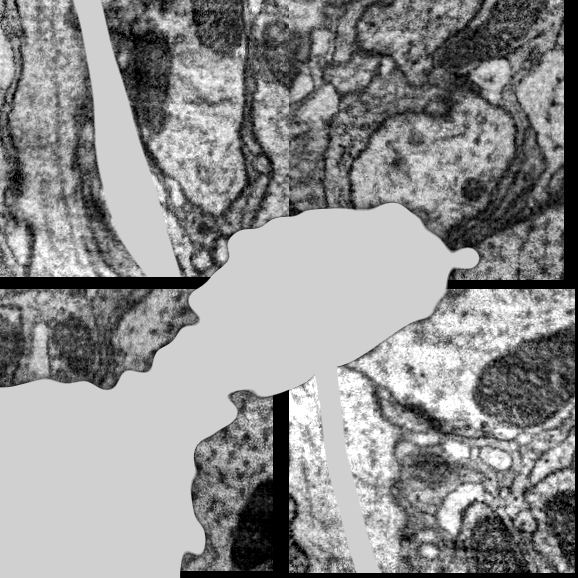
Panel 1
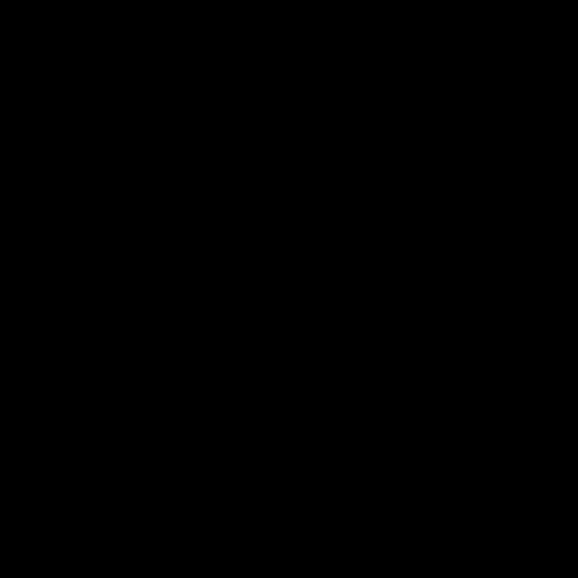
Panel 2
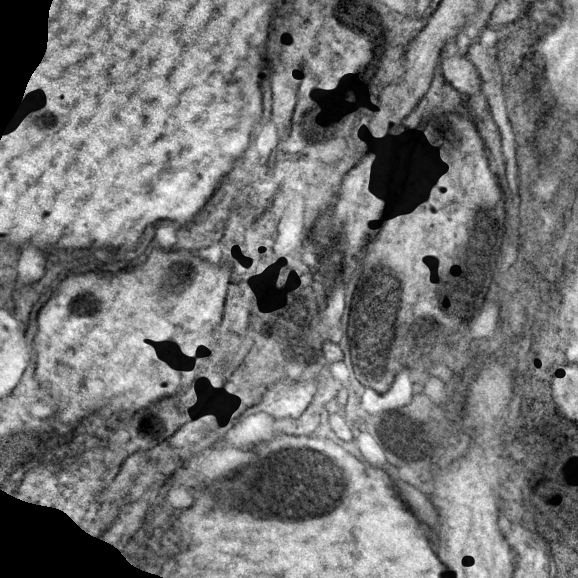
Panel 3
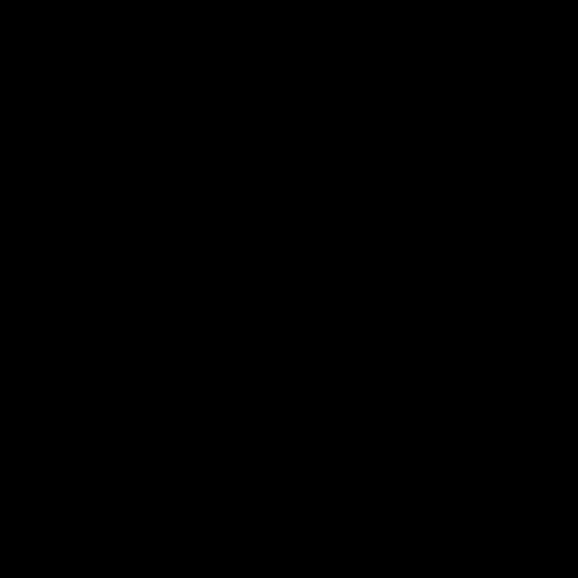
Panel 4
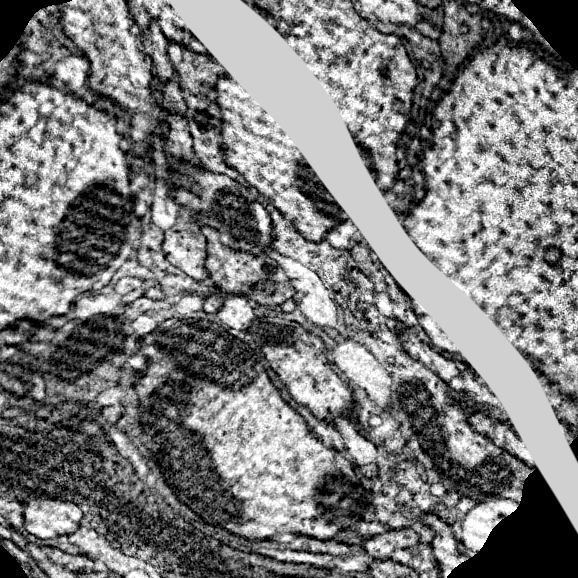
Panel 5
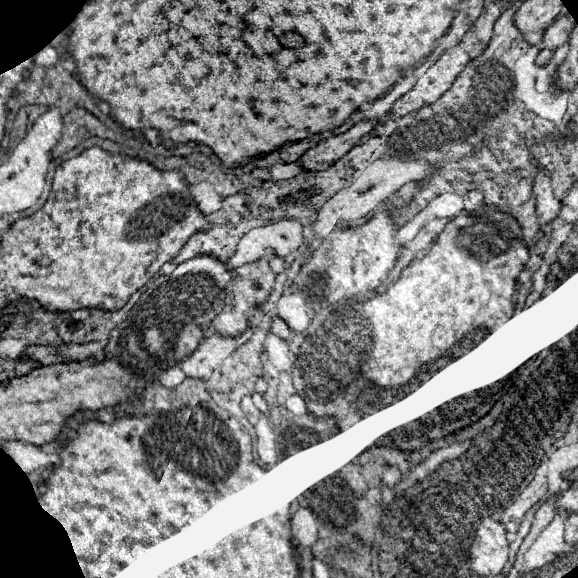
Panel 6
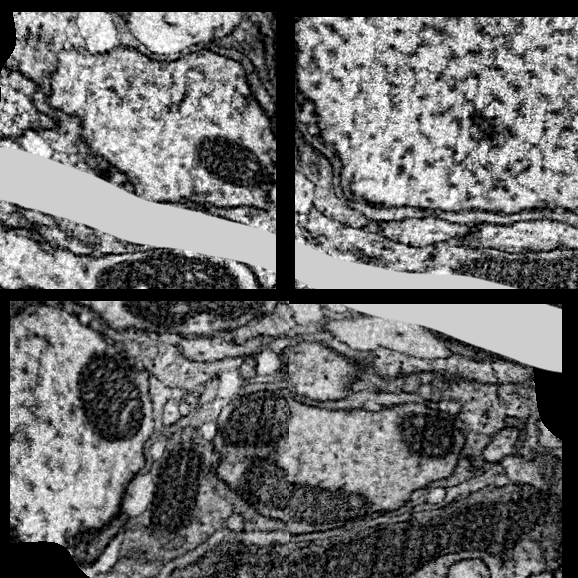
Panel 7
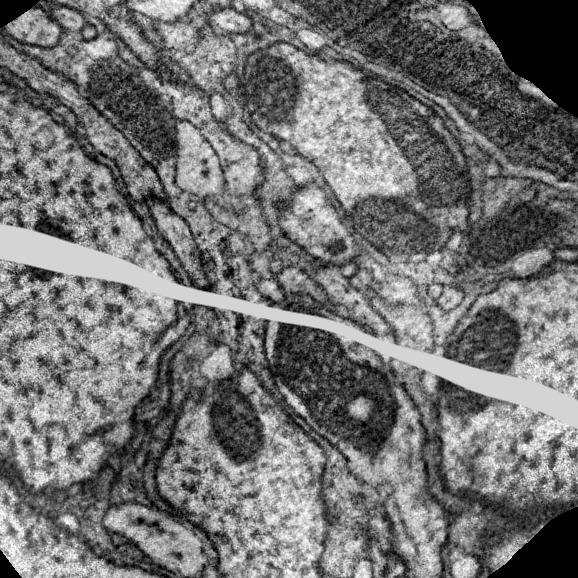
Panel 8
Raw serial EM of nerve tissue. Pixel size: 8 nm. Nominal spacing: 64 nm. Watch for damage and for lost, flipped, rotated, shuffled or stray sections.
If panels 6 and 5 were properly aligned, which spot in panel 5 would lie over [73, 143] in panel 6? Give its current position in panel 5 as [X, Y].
[419, 56]

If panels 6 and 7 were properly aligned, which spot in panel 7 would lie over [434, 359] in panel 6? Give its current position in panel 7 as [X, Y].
[317, 483]

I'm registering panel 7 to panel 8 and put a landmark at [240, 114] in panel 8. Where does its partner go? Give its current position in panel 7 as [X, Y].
[423, 399]

